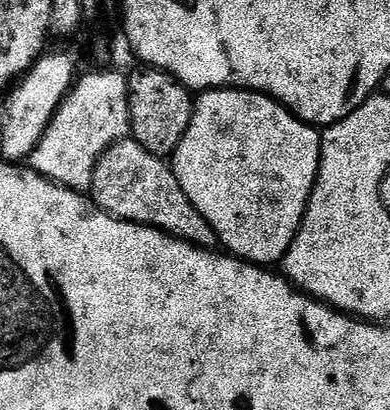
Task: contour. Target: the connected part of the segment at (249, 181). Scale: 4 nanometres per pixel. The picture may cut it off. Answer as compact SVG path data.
M209 89L200 92L194 98L194 103L193 115L189 119L189 131L185 131L181 143L175 148L169 161L171 168L175 170L177 175L177 183L181 183L181 191L185 191L185 195L189 195L189 203L193 203L193 207L197 207L197 211L201 211L201 215L205 215L205 223L209 223L209 227L213 227L219 245L230 256L240 257L243 261L251 261L254 265L278 266L289 251L289 247L301 227L311 192L315 186L315 180L319 174L320 130L314 125L308 125L306 121L302 121L294 113L290 113L284 105L279 104L266 93L253 93L249 89Z

